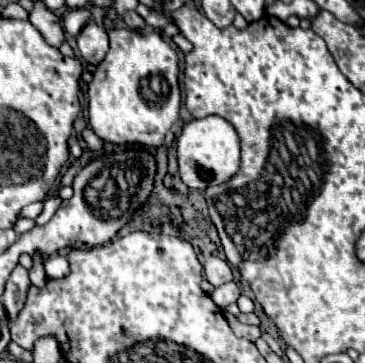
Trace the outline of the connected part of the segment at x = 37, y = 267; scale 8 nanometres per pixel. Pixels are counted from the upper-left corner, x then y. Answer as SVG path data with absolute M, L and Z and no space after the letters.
M35 252L33 256L33 266L29 270L29 278L33 284L41 286L45 282L45 270L43 270L43 258L41 258L41 252Z

